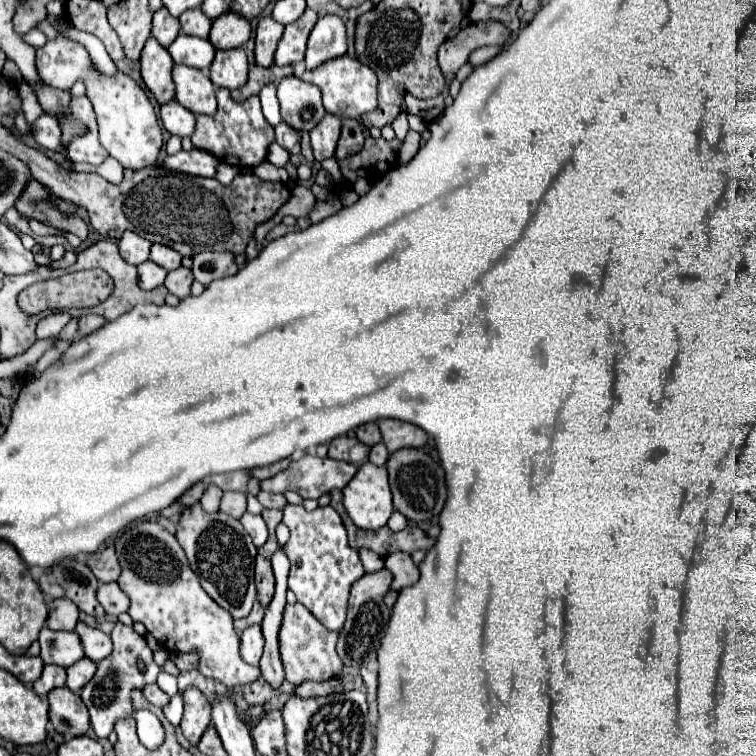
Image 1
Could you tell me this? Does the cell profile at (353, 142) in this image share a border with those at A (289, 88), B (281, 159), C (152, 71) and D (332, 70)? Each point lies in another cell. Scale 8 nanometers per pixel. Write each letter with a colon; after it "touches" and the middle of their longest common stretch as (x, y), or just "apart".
A: apart
B: apart
C: apart
D: touches (351, 118)

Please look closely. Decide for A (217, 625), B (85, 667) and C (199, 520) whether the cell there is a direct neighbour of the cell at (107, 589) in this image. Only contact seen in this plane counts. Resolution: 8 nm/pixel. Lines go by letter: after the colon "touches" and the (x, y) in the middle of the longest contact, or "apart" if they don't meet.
A: touches (124, 593)
B: apart
C: apart

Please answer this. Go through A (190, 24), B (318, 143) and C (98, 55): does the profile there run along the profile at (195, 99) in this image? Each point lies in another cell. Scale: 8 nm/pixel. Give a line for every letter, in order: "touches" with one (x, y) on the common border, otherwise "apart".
A: apart
B: apart
C: apart

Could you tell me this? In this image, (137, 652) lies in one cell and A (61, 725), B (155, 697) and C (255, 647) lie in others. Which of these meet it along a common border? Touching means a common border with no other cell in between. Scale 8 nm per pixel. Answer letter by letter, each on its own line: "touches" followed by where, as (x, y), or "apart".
A: touches (86, 707)
B: touches (147, 683)
C: apart

